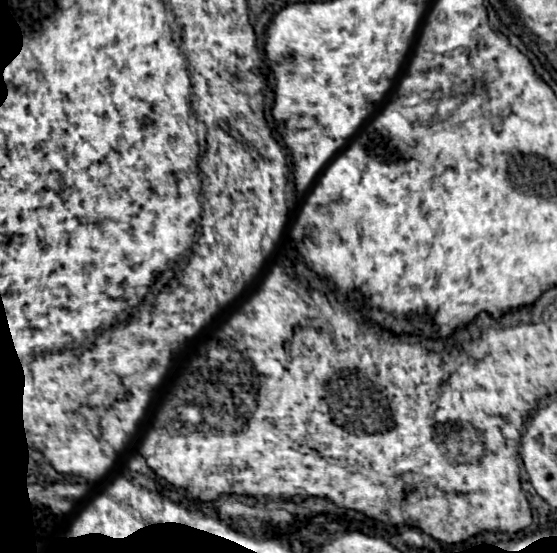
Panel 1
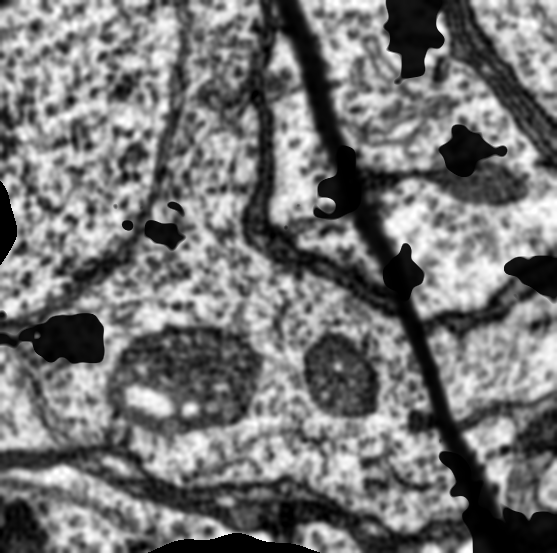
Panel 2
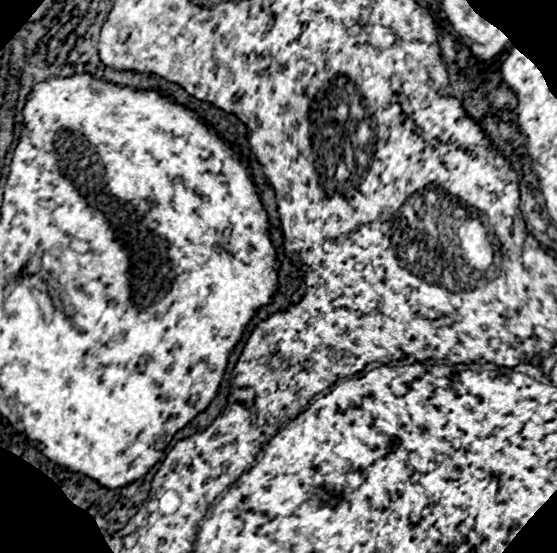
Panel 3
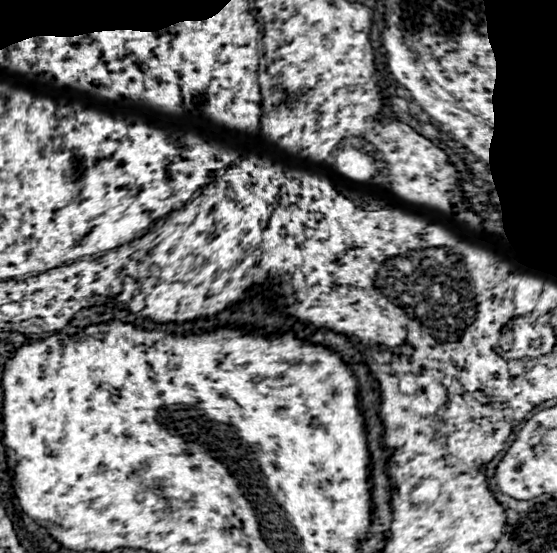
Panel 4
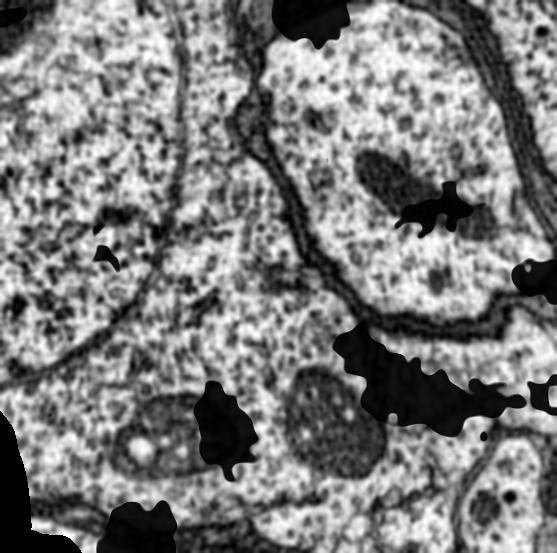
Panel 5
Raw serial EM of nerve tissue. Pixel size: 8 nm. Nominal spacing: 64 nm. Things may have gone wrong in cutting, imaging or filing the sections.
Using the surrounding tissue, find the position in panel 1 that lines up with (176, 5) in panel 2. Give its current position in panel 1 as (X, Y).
(177, 40)

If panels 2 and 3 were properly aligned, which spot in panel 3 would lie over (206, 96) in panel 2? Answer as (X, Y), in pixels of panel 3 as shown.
(258, 421)

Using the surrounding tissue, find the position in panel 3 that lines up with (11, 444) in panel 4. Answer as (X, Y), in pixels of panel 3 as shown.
(52, 447)

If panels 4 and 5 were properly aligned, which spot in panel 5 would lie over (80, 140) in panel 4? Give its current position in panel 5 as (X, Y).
(62, 143)

